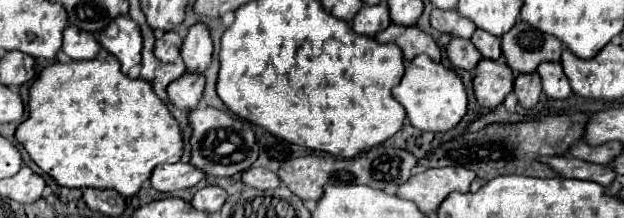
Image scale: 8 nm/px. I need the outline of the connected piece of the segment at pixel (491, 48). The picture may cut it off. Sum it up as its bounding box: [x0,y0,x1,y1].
[470,29,502,59]

